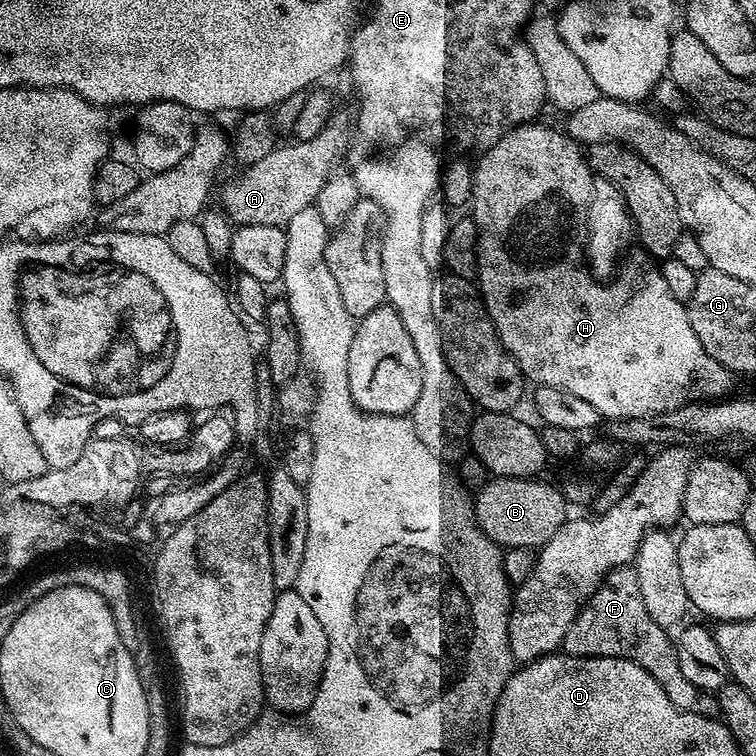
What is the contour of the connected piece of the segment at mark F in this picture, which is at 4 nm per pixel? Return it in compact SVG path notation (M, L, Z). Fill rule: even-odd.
M621 570L613 573L611 578L602 582L590 598L574 614L572 621L566 625L562 633L563 647L581 654L597 656L617 656L630 662L638 662L670 694L675 704L692 706L697 698L696 683L682 670L676 653L676 642L671 635L665 634L650 622L650 614L646 614L646 602L642 602L640 574L636 570Z

